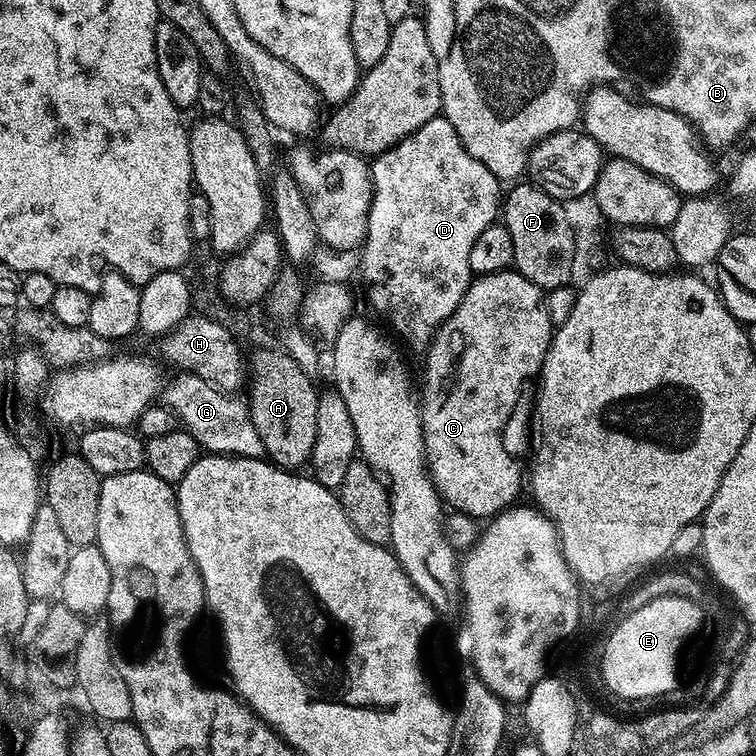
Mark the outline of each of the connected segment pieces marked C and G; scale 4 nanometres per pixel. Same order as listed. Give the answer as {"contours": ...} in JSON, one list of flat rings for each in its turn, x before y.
{"contours":[[[505,270,502,272,491,272,489,276,476,276,473,279,472,283,469,284,468,289,466,290,466,294,462,298,462,302,458,302,458,306,454,310,454,314,450,314,450,318,446,318,443,324,440,325,439,328,436,329,433,337,432,343,428,345,426,349,426,355,428,357,424,360,424,396,419,397,420,401,420,421,422,422,422,434,424,435,424,462,428,466,428,474,432,477,432,485,436,488,436,493,440,495,441,501,449,509,464,512,468,516,473,518,481,518,480,516,484,516,483,518,491,518,496,515,498,512,504,511,505,508,509,507,513,503,512,500,516,495,520,492,520,487,525,487,526,484,526,464,519,460,519,456,523,454,524,451,529,451,530,448,530,436,528,440,528,424,530,428,530,421,534,416,534,378,539,377,541,368,544,367,544,359,546,358,546,354,548,353,548,348,552,345,552,338,554,335,554,326,550,322,550,314,548,313,548,306,546,303,545,293,537,286,534,282,530,282,524,277,520,272,515,270]],[[180,372,172,381,162,388,163,407,180,420,179,427,188,432,201,449,208,454,221,456,245,456,251,460,261,459,265,455,262,438,258,438,258,430,254,430,254,422,248,413,248,405,243,399,235,400,235,395,215,388,209,380,203,380,193,372]]]}

